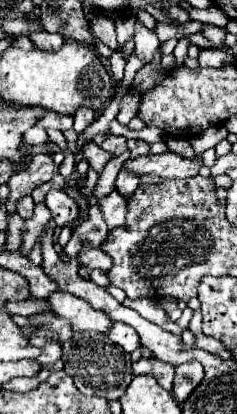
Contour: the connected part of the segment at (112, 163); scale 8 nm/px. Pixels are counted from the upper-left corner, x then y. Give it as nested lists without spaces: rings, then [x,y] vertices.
[[[126,150],[118,157],[111,158],[106,164],[103,172],[99,174],[99,179],[95,186],[93,196],[96,200],[100,200],[107,196],[115,188],[115,181],[118,172],[122,168],[124,162],[130,157],[130,151]]]

